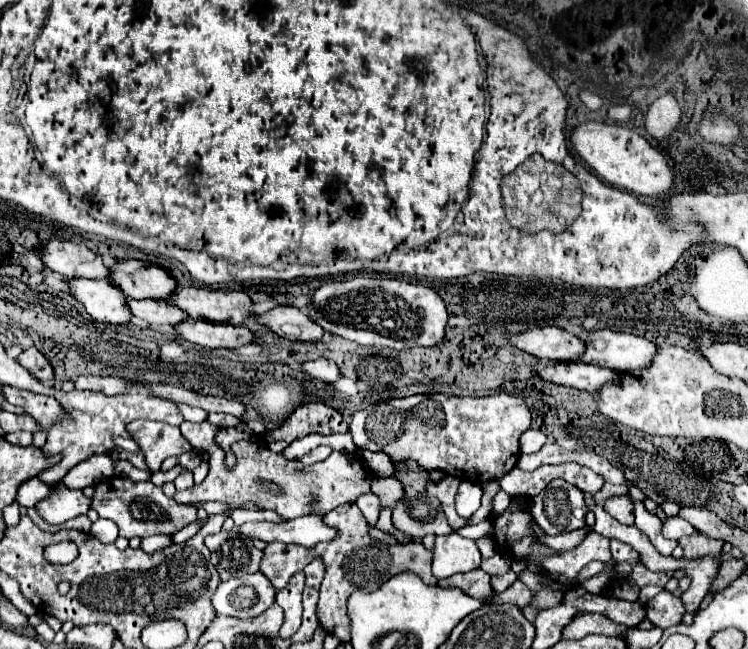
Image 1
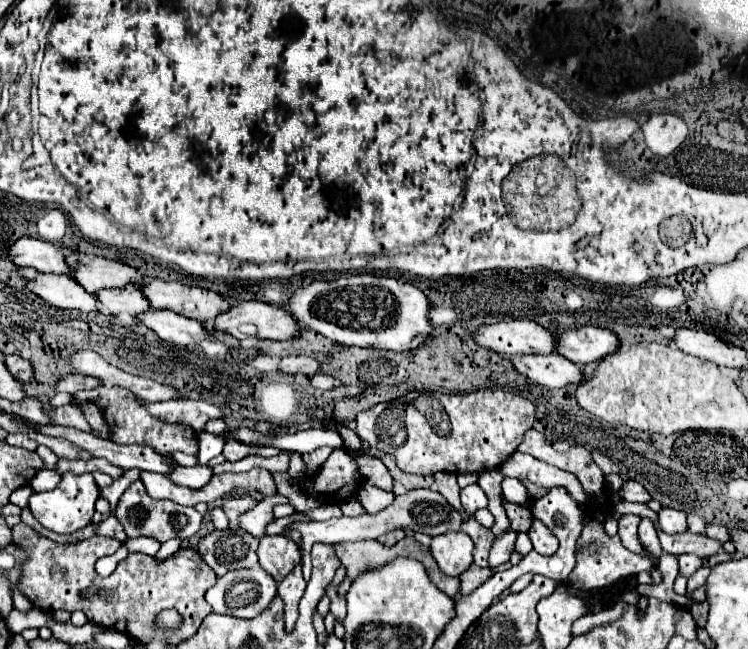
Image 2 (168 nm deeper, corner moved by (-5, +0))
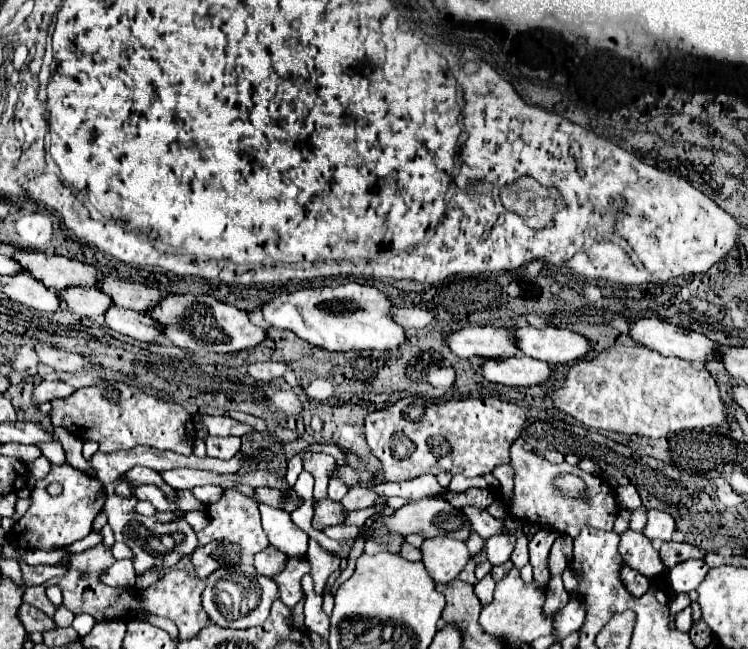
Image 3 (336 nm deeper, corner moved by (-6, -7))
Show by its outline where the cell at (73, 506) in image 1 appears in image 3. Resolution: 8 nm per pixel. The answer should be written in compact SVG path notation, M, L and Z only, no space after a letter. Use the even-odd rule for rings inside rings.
M53 464L49 474L35 482L29 500L31 500L29 510L21 520L13 524L13 530L9 532L9 536L13 544L19 548L37 548L37 550L53 552L63 546L71 546L73 542L85 538L91 532L93 520L103 510L103 504L105 504L105 488L95 476L75 470L69 464L61 464L61 466ZM51 482L63 484L61 496L49 496L45 492L47 484Z

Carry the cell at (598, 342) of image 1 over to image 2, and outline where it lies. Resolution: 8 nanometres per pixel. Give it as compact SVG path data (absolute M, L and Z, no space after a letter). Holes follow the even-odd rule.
M580 327L580 329L558 329L560 337L558 353L578 365L588 365L608 357L620 349L620 339L610 329L602 327Z

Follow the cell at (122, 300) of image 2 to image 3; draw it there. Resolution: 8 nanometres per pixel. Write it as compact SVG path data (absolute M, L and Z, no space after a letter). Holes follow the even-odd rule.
M83 286L65 288L63 292L57 292L57 296L63 300L63 308L79 316L87 316L99 324L103 324L103 314L113 304L113 300L107 298L107 294L95 288L83 288Z

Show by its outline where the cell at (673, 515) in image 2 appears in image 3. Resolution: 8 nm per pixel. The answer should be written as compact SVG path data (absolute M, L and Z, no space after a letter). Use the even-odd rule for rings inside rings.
M647 510L647 524L643 528L643 534L651 540L651 542L665 542L671 540L675 532L675 520L671 514L661 512L661 510Z

